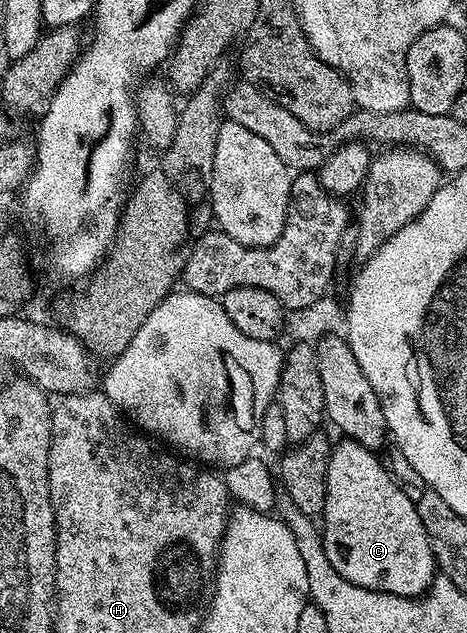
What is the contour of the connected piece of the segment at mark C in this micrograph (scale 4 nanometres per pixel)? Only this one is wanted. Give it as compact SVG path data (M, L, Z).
M348 438L341 442L335 442L330 448L326 500L320 516L322 544L328 561L332 561L332 569L336 569L344 581L352 581L352 585L360 585L364 589L415 597L426 594L436 578L436 564L428 533L424 533L424 525L420 521L417 502L398 488L397 481L386 472L375 452Z

